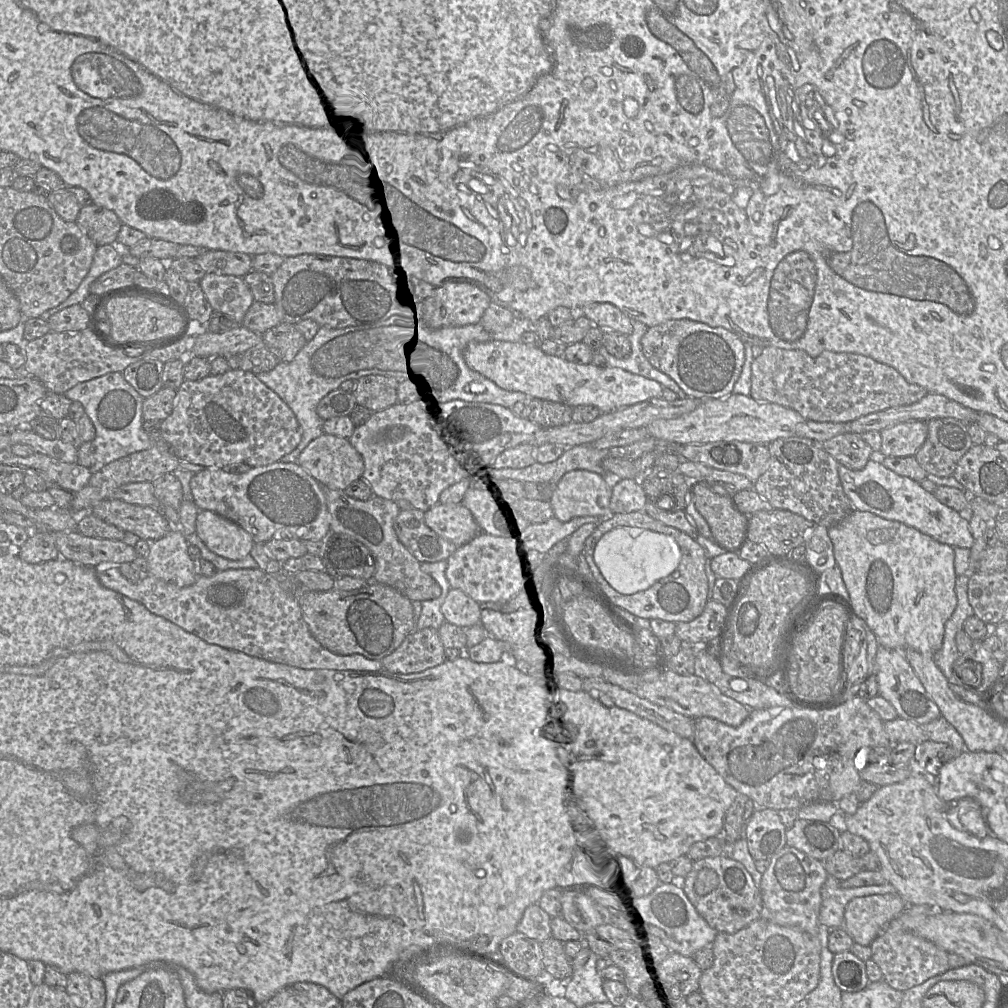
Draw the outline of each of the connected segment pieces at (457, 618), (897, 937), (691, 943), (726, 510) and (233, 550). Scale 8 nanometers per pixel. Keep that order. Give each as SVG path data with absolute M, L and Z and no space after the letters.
M450 589L441 612L446 622L467 629L480 623L480 605L459 589Z
M889 924L870 945L871 959L883 973L883 980L893 989L905 992L924 983L929 978L942 974L950 969L948 952L933 942L904 930L893 930Z
M681 881L662 883L650 893L633 898L632 904L639 922L663 936L675 952L686 956L711 946L718 932L701 917L682 887Z
M697 485L694 489L694 498L696 508L708 523L715 542L731 551L738 550L745 544L749 522L734 509L726 497L716 493L711 485Z
M199 510L196 533L209 550L230 560L244 559L254 545L244 528L210 510Z

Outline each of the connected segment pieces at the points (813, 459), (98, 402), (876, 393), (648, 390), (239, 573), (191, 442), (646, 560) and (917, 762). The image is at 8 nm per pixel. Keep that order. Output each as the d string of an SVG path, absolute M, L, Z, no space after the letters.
M791 436L778 438L767 445L770 452L768 468L753 483L753 488L773 508L789 510L815 524L828 528L838 524L851 512L856 510L843 490L838 474L839 462L825 451L822 443L810 438Z
M112 372L79 383L64 395L72 402L78 401L83 405L96 431L95 439L83 442L78 449L79 465L93 471L132 453L149 449L154 444L143 430L144 398L124 379L122 373Z
M766 346L763 348L762 353L753 359L752 362L752 375L751 375L751 393L750 396L758 402L776 403L797 411L805 420L813 420L818 422L835 422L846 423L855 420L861 416L886 410L891 407L899 407L903 405L910 405L923 399L929 392L917 384L908 382L896 369L893 367L877 362L874 359L857 354L847 352L833 352L823 351L820 355L812 357L802 350L783 349L774 346Z
M522 341L470 342L463 351L463 357L469 368L502 389L523 392L530 398L559 402L572 408L585 404L593 405L602 413L614 412L652 398L662 398L664 389L664 386L655 380L621 368L573 363L564 357L548 355L540 347L530 346Z
M117 565L95 568L97 578L105 588L141 603L151 613L166 618L210 644L244 652L269 662L303 669L369 671L383 669L381 661L370 660L360 654L337 655L324 648L310 632L297 599L282 587L277 575L268 574L260 568L228 569L219 571L212 577L200 575L194 584L186 587L179 587L152 575L145 575L139 582L131 582L121 574Z
M230 369L224 374L209 375L199 381L185 380L178 389L178 396L174 409L169 417L161 422L161 438L170 446L173 453L180 459L205 468L226 468L232 464L244 463L250 467L259 467L280 462L280 459L291 453L299 445L302 435L298 420L289 406L262 381L256 374L242 369Z
M621 526L606 532L597 542L594 562L607 583L622 595L631 595L651 587L671 574L681 561L681 551L669 535L637 527Z
M928 739L916 745L914 764L910 767L914 773L930 773L938 776L942 765L959 754L960 752L949 744Z

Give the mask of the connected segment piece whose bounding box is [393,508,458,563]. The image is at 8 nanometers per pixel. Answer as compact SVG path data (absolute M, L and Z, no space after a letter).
M414 508L400 511L393 527L398 540L419 563L446 561L458 548L429 529L424 521L424 512Z

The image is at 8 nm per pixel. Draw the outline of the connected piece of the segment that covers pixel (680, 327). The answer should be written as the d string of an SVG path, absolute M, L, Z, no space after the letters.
M673 319L648 327L641 346L654 368L673 379L689 398L700 400L725 398L732 394L745 362L744 342L736 333L690 319Z

